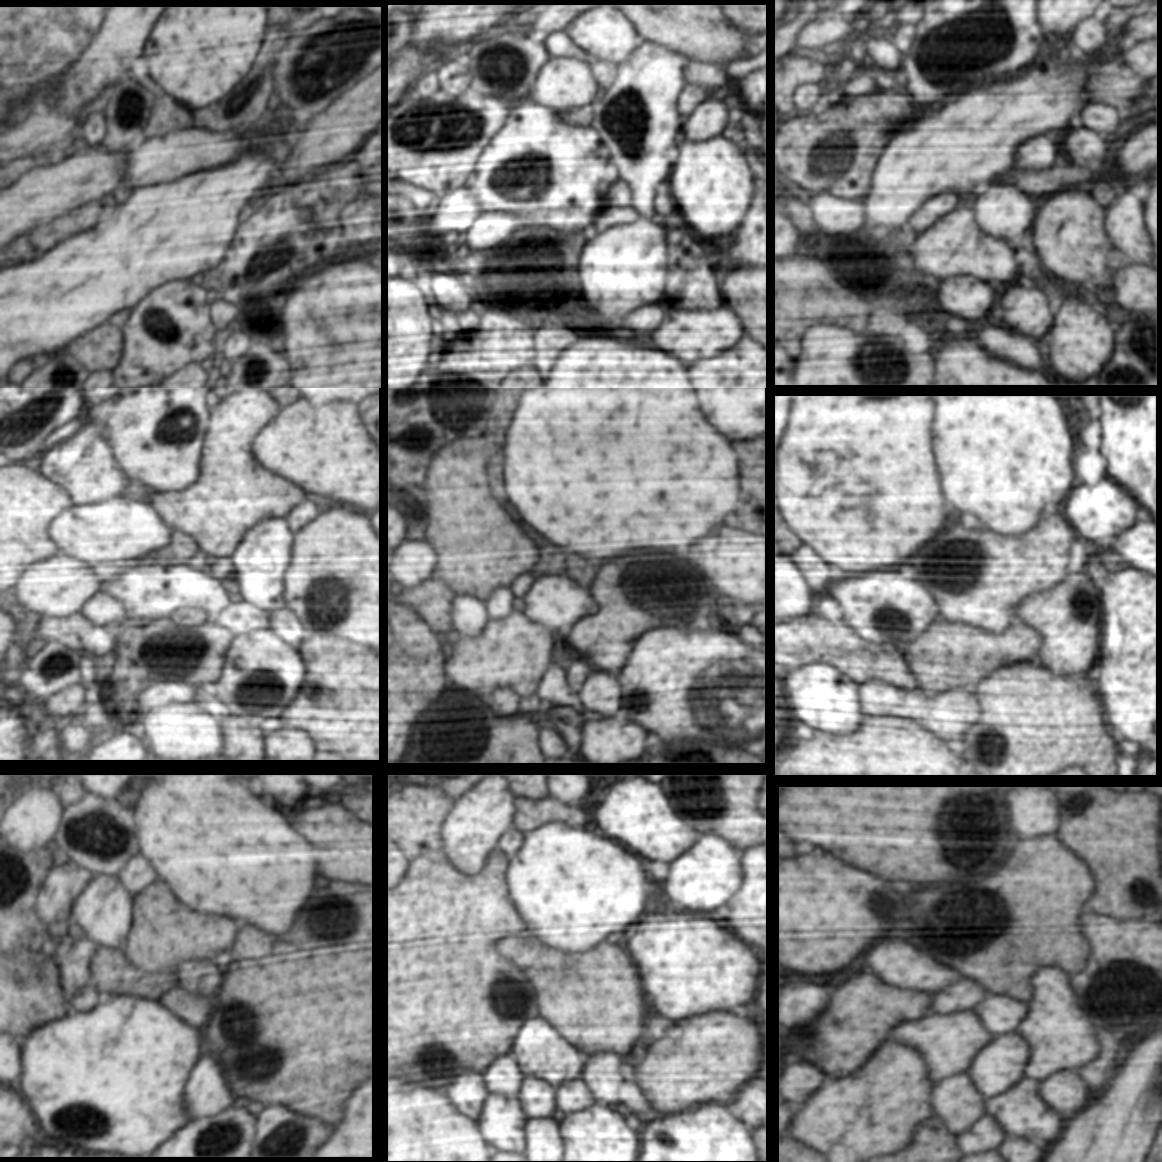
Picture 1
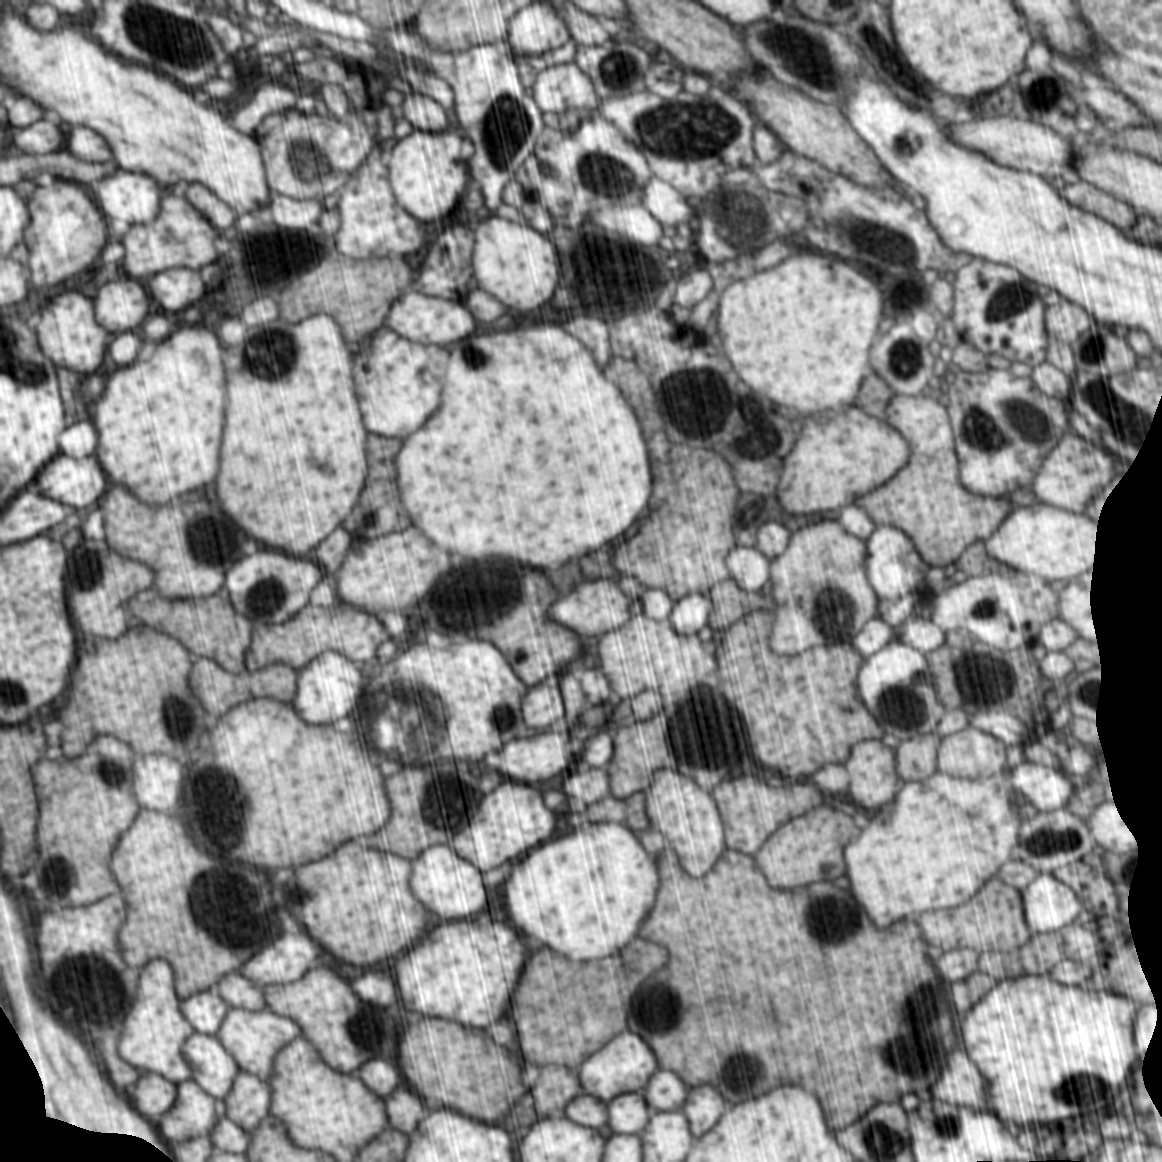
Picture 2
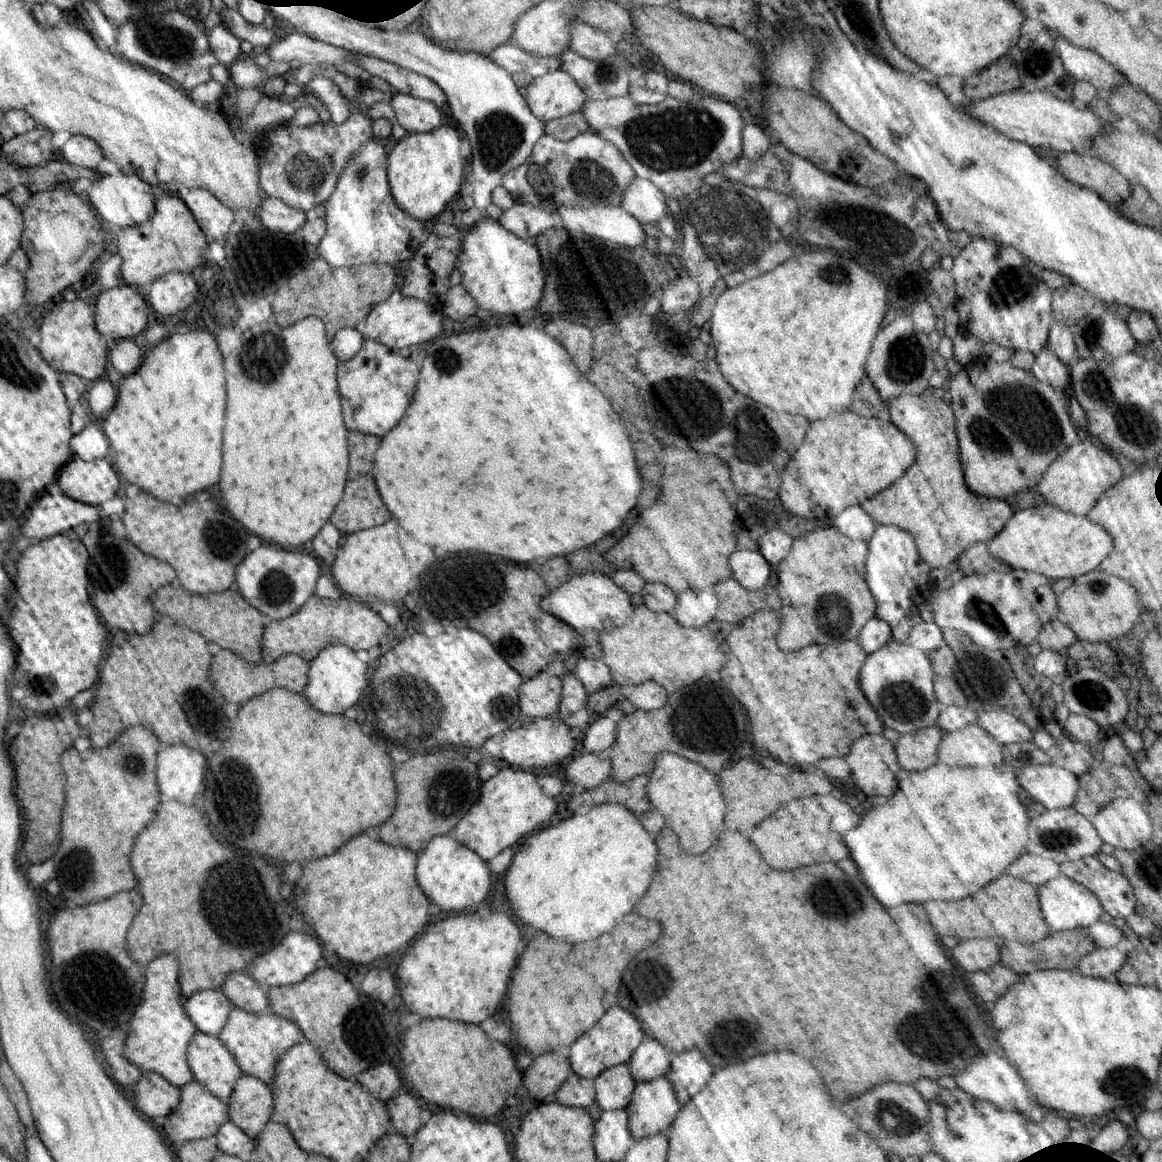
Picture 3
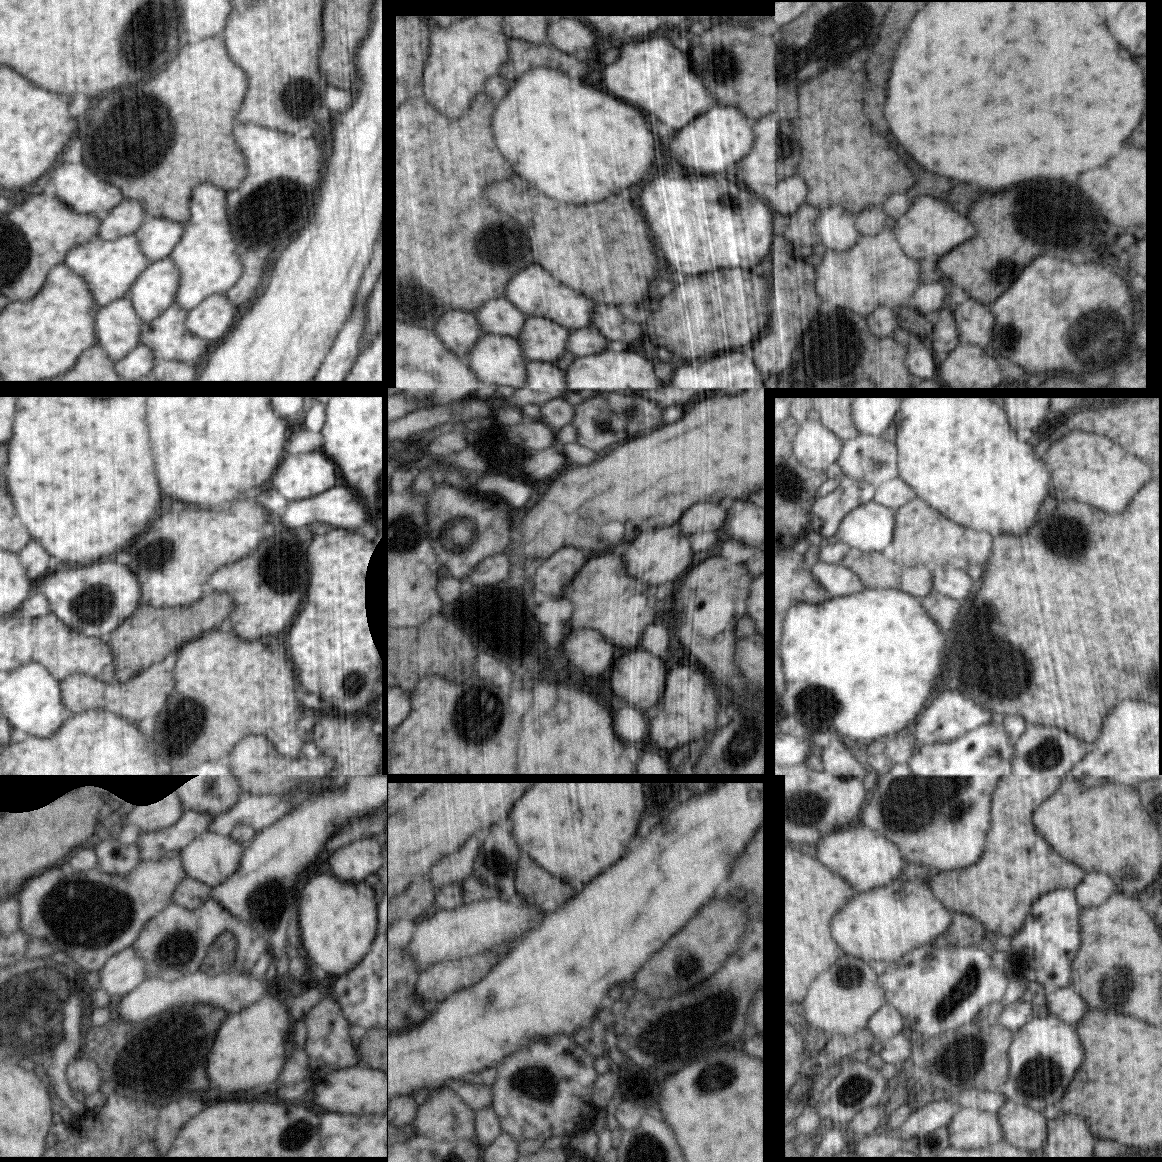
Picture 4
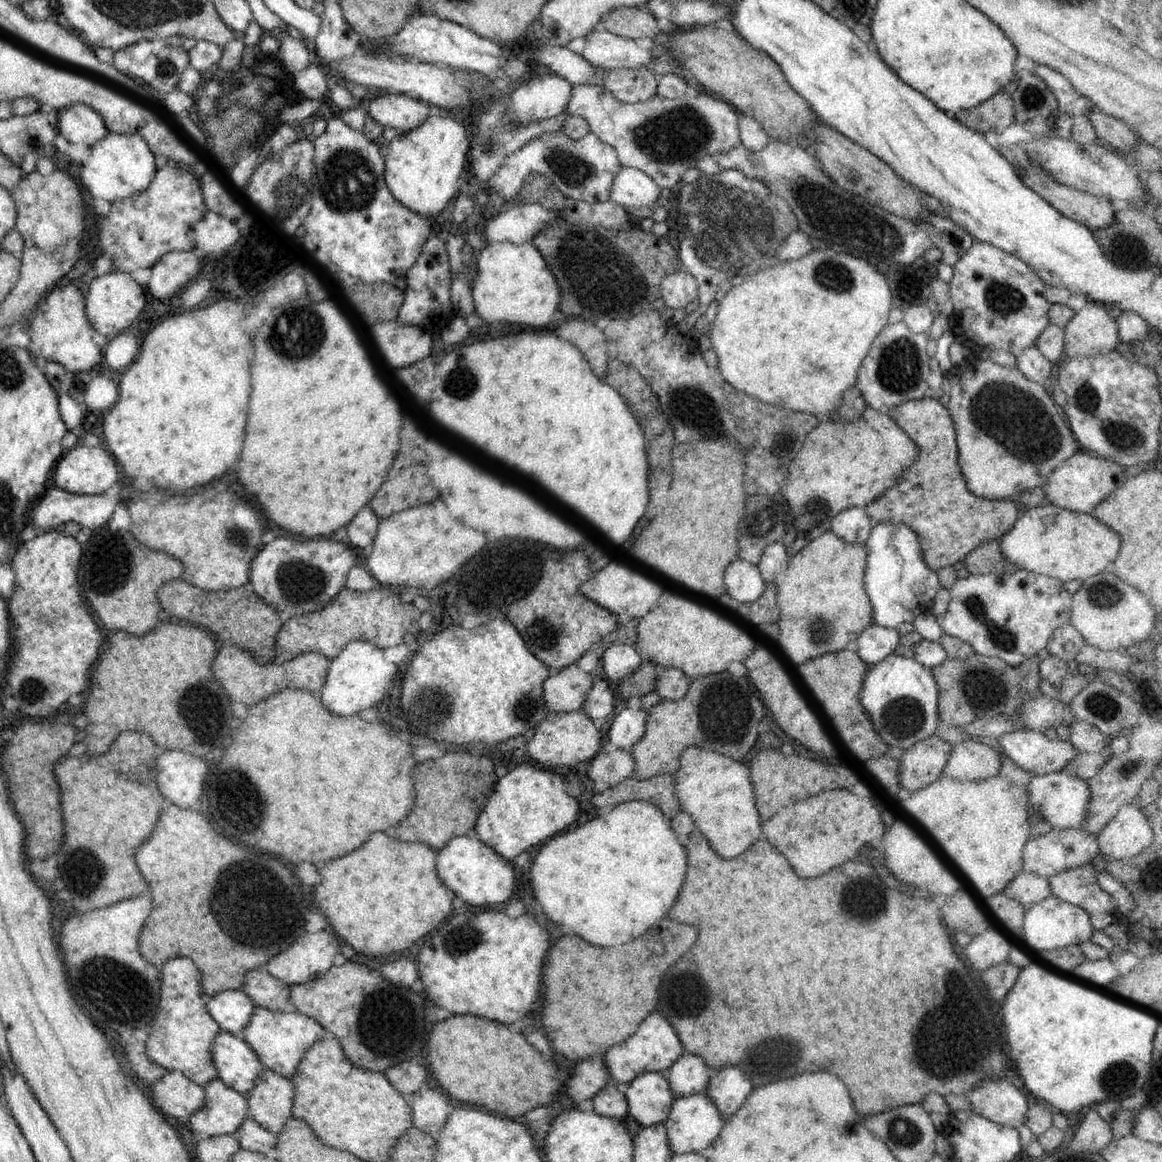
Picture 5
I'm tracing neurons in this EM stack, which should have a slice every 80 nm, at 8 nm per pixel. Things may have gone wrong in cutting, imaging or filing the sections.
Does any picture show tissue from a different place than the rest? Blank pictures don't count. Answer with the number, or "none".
none

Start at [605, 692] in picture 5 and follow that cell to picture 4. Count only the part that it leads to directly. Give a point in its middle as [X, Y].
[945, 336]

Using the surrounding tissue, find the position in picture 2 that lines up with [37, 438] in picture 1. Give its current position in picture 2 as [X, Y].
[1117, 440]

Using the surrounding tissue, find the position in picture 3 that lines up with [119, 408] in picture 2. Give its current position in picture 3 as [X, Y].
[126, 413]

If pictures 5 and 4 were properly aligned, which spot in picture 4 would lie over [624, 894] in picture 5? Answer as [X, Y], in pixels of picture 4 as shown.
[551, 152]

